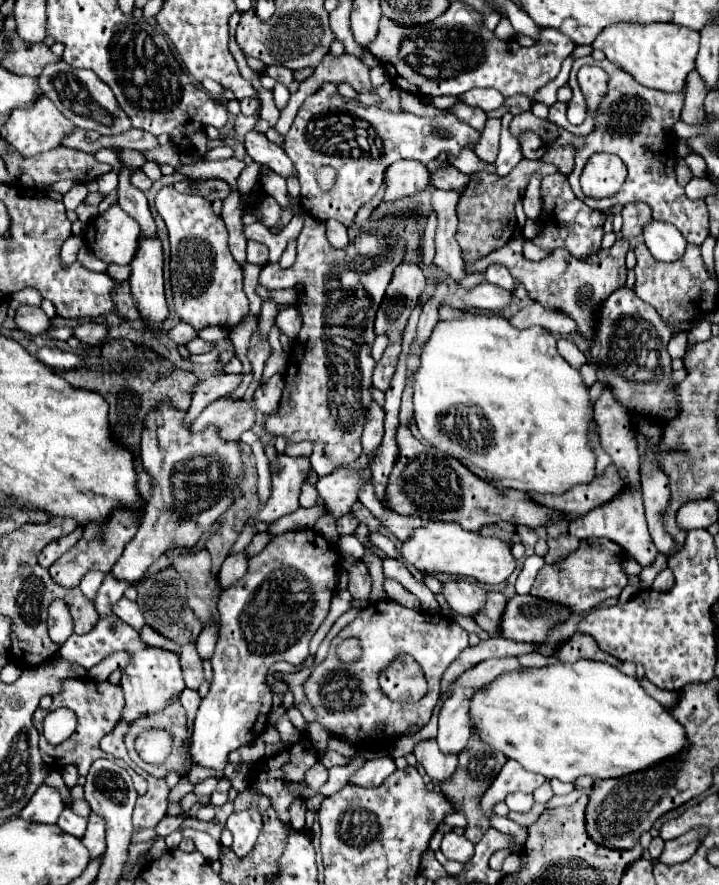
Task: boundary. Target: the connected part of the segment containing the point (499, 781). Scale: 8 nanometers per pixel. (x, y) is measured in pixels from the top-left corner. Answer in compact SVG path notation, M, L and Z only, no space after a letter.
M508 760L504 764L504 768L500 770L500 774L490 784L490 788L486 790L486 794L482 796L482 800L480 800L482 812L486 814L486 818L492 818L494 816L492 808L498 802L504 802L504 798L508 794L512 794L512 792L534 792L544 782L546 782L544 776L534 774L534 772L528 772L518 762Z

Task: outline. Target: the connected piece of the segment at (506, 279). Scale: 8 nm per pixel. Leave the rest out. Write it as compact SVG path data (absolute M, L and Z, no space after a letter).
M492 264L486 268L486 280L490 284L496 284L500 288L506 288L506 290L514 290L514 278L512 274L508 272L506 266L502 264Z

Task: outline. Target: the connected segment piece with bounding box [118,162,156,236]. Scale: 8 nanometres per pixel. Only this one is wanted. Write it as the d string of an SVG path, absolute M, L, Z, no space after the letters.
M120 162L118 204L140 224L142 234L152 236L152 234L156 234L156 224L152 220L146 194L132 184L132 174L134 174L134 168L128 166L128 164L124 164L124 162Z

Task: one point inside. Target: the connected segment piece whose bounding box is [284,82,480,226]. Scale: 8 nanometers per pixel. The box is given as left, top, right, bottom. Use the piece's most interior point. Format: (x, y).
(359, 142)

